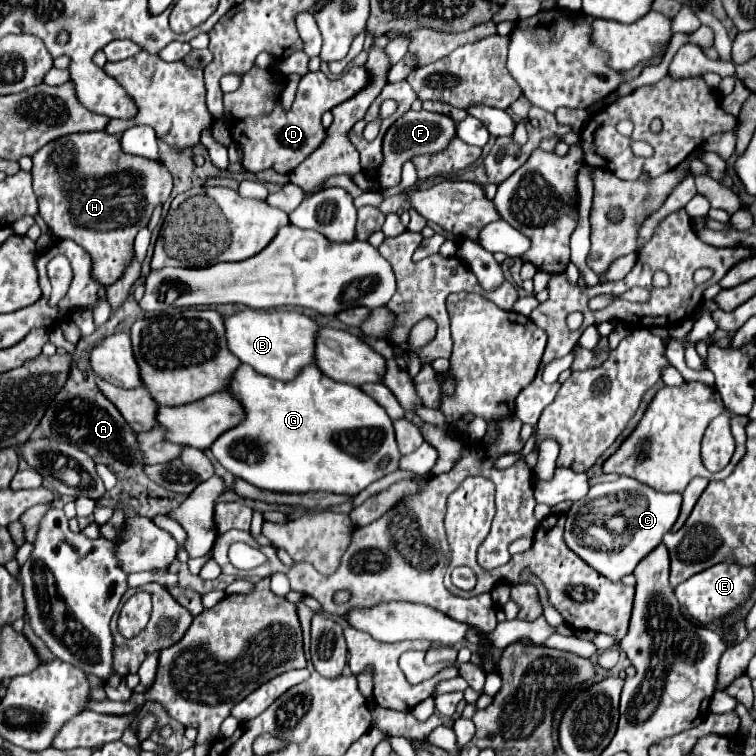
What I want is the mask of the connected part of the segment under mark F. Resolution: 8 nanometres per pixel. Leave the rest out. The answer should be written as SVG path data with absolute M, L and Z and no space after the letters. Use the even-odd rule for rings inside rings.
M408 110L402 118L398 118L398 122L394 122L386 136L384 136L384 164L380 168L380 174L378 174L378 186L382 190L386 188L394 188L400 184L400 172L402 172L402 166L404 162L412 160L416 154L436 154L440 150L446 150L448 142L456 136L456 124L450 116L446 114L432 114L432 112L426 112L426 110L420 110L420 112L414 112L414 110Z

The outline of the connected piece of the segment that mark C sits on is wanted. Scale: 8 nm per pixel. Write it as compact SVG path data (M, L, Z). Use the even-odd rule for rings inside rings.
M626 476L618 478L616 482L600 482L590 488L586 498L574 502L572 508L566 512L568 520L564 540L568 548L574 550L584 562L588 562L596 572L612 582L618 582L624 576L632 574L638 562L644 560L662 542L666 532L670 532L680 514L680 504L682 496L678 492L658 492ZM614 516L622 516L624 526L614 530L604 526ZM592 526L598 526L598 538L594 536ZM602 528L608 530L612 540L600 540Z

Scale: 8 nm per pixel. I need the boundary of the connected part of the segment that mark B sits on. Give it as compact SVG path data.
M242 310L238 314L224 318L226 338L230 352L244 364L250 364L256 372L278 378L292 380L302 368L314 364L316 336L320 326L306 314L296 310Z

